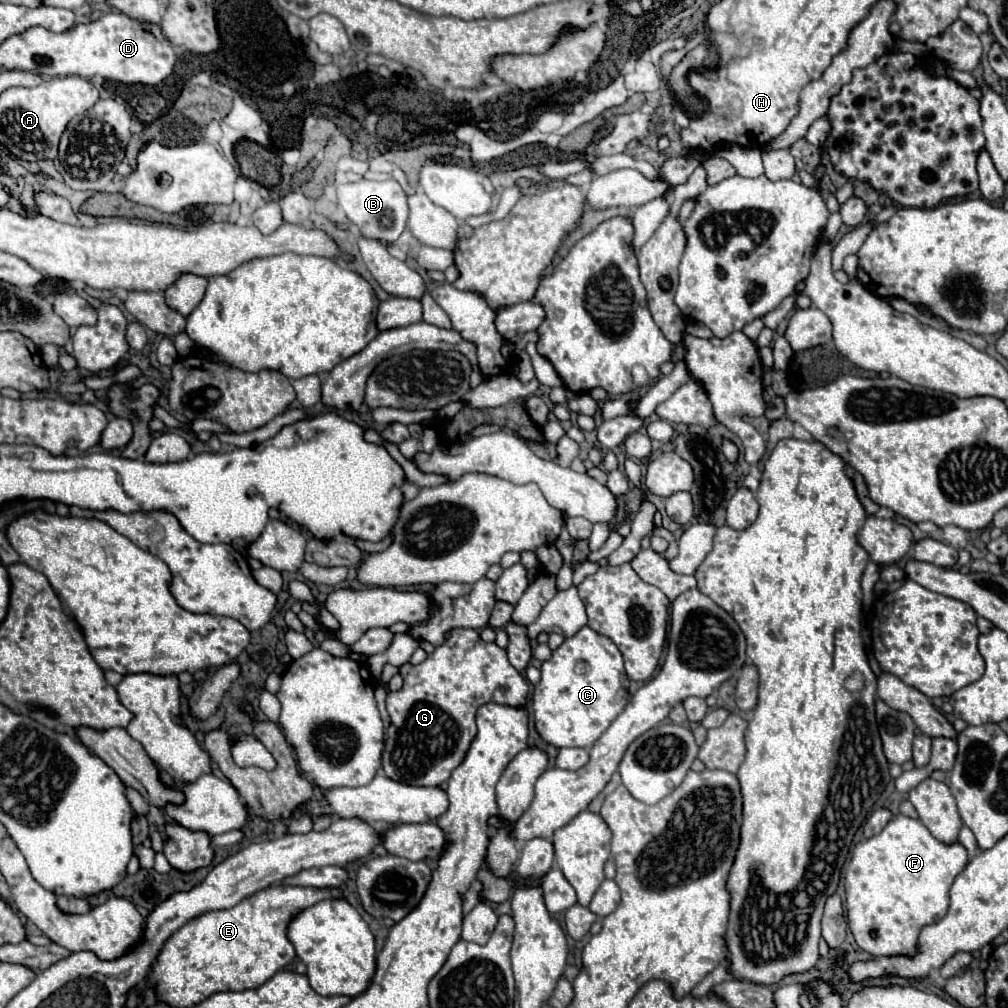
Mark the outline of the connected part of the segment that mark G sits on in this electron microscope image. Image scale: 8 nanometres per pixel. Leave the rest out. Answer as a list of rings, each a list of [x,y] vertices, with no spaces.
[[[454,629],[450,639],[436,647],[420,665],[404,663],[400,667],[404,687],[398,693],[388,693],[386,707],[390,713],[390,727],[386,731],[386,747],[382,753],[382,769],[386,777],[406,783],[406,785],[424,785],[434,787],[450,779],[452,771],[462,763],[466,751],[476,737],[474,715],[476,709],[484,703],[502,703],[502,705],[524,705],[528,695],[528,683],[509,663],[506,649],[500,649],[496,643],[486,643],[480,639],[474,629]]]

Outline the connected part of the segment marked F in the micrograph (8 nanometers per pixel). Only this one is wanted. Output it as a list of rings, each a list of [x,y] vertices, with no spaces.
[[[902,813],[894,815],[894,817],[888,821],[888,825],[882,829],[880,835],[874,835],[874,837],[870,837],[870,839],[866,839],[866,841],[860,841],[860,843],[854,847],[852,859],[850,859],[848,869],[846,869],[846,879],[844,879],[844,883],[846,883],[848,927],[850,927],[850,931],[852,931],[854,939],[856,939],[856,943],[858,943],[858,947],[864,949],[864,951],[868,951],[868,953],[874,955],[874,957],[894,957],[894,955],[914,957],[916,951],[918,951],[918,933],[920,933],[920,929],[926,927],[926,925],[936,923],[938,919],[942,919],[942,917],[946,915],[946,911],[948,911],[948,889],[950,889],[952,881],[956,879],[956,875],[966,867],[966,863],[968,863],[968,851],[964,849],[964,845],[960,845],[958,841],[956,841],[956,843],[950,843],[950,845],[938,841],[938,839],[922,825],[920,819],[912,819],[912,817],[902,815]]]

